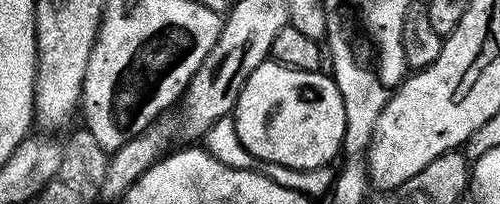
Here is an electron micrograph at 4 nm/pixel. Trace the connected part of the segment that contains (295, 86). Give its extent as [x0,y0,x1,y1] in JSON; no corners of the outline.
[235,61,345,170]

